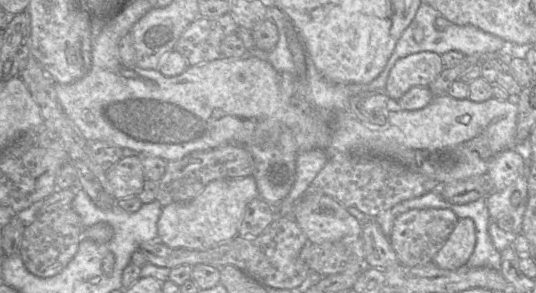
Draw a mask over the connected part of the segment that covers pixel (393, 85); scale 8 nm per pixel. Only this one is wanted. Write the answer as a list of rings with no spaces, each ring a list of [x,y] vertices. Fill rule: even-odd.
[[[423,51],[398,59],[387,78],[385,92],[396,101],[415,86],[430,86],[445,68],[440,54]]]

